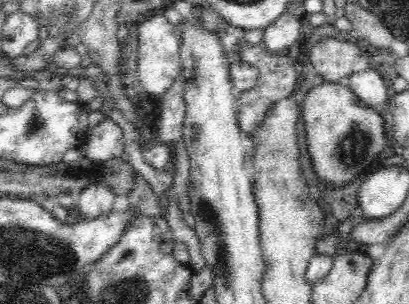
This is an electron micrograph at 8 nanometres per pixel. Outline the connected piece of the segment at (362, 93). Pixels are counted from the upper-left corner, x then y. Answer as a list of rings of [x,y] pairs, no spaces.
[[[369,68],[369,70],[353,71],[345,78],[344,83],[355,93],[355,97],[362,105],[368,107],[387,105],[387,87],[377,70]]]

